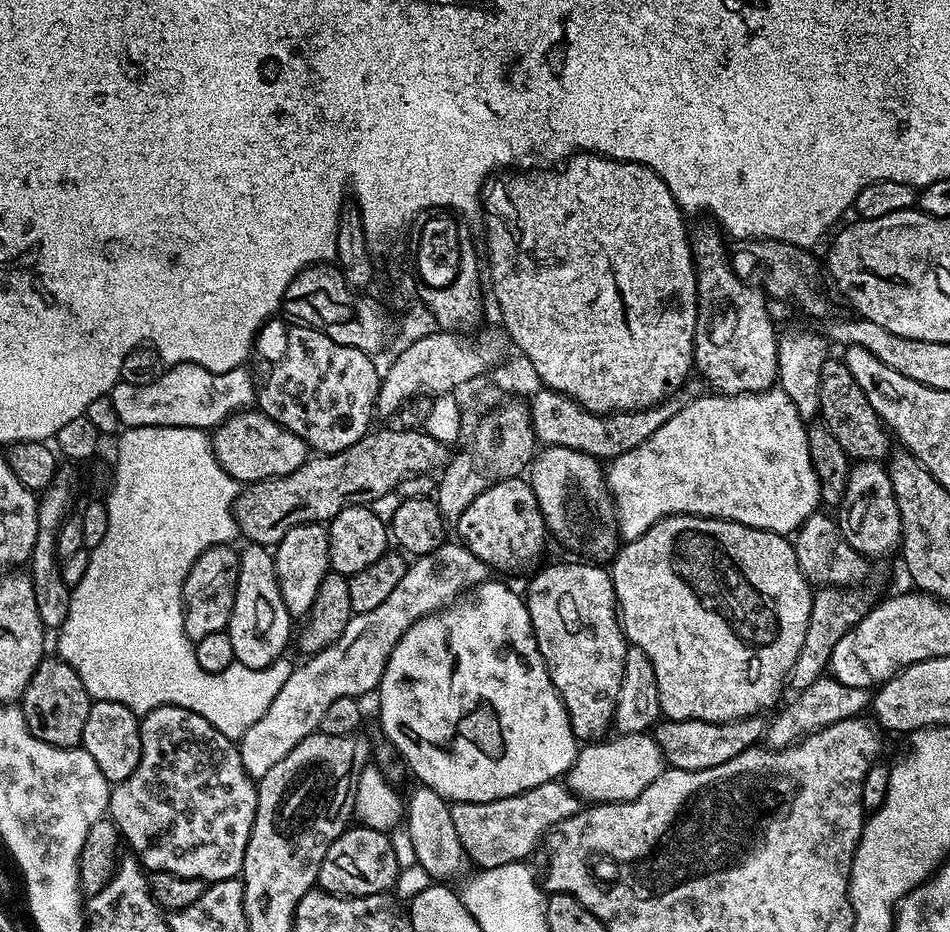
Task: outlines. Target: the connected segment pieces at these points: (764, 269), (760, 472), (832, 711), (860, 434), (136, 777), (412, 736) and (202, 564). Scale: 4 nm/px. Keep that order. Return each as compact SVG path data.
M741 240L735 245L736 249L731 249L730 263L732 269L738 274L738 278L755 282L762 289L765 297L776 300L793 300L797 304L797 309L801 313L807 308L830 308L830 298L822 289L816 288L822 280L822 264L812 257L813 253L807 248L790 246L786 242L777 240Z
M778 386L768 388L764 392L747 392L730 396L727 394L708 394L712 396L700 396L697 400L692 400L689 404L677 407L672 416L642 446L630 450L621 456L615 456L606 468L606 483L611 503L614 505L614 524L619 535L625 541L638 538L654 526L654 522L661 520L663 516L709 516L715 520L733 520L742 526L754 526L758 530L776 532L779 536L788 536L795 533L797 528L813 516L821 507L820 487L818 478L814 474L814 466L810 462L810 446L808 445L808 430L806 421L800 417L794 402L790 402L790 397Z
M825 674L815 680L806 690L796 692L793 704L788 704L776 717L771 717L766 733L766 744L770 748L789 748L797 740L804 739L812 732L822 730L826 726L834 726L834 722L851 720L859 717L860 712L869 707L870 692L866 688L842 686L831 675Z
M830 358L822 366L822 386L820 387L820 416L830 434L838 438L838 446L846 450L853 461L883 461L889 455L888 440L890 433L880 415L870 406L862 386L854 382L854 374L845 366L843 359Z
M158 706L154 710L143 713L139 717L140 737L142 738L142 754L138 758L138 766L134 766L134 774L126 778L120 784L111 785L108 793L108 811L117 830L120 831L123 843L133 848L135 855L138 857L141 865L148 872L169 872L182 878L198 878L205 882L215 882L218 880L235 880L242 873L242 862L246 854L246 842L250 842L250 830L254 826L254 814L256 813L256 789L257 781L246 774L246 766L242 766L240 749L237 741L226 738L206 718L186 710L182 706Z
M489 578L483 584L479 584L467 598L455 604L449 604L441 612L435 612L414 622L414 626L410 626L410 630L402 634L398 646L394 646L386 662L386 670L380 679L379 696L380 728L384 731L383 739L396 749L407 771L411 775L413 772L420 779L417 781L423 787L434 790L441 798L452 804L494 802L502 798L510 798L514 794L522 794L526 790L534 790L534 786L542 786L551 780L559 781L572 769L572 763L576 760L578 741L570 726L570 718L566 714L566 706L562 702L560 692L554 686L546 670L546 662L538 650L538 642L534 638L525 597L521 593L519 596L514 589L499 584L495 578Z
M219 544L208 548L190 566L184 579L184 629L189 640L195 642L206 634L225 631L234 606L240 558L235 547Z

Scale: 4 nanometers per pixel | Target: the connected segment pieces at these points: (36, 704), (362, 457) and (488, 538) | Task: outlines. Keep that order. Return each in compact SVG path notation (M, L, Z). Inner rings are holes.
M45 658L26 686L22 711L29 732L42 738L42 742L50 742L50 746L59 748L79 748L82 745L82 730L86 730L86 714L90 714L92 702L86 686L82 686L82 680L65 660Z
M384 428L381 432L376 431L369 431L367 436L354 442L354 446L350 446L345 452L335 452L332 456L313 455L298 470L294 470L294 474L247 485L236 499L234 509L239 535L245 536L245 541L253 544L275 546L285 534L294 530L294 526L330 522L350 504L375 505L375 500L380 500L387 492L394 491L407 476L424 476L432 471L435 473L443 469L450 460L449 445L438 442L423 430L415 432L412 428Z
M524 478L500 480L478 494L478 498L466 506L466 514L455 521L454 528L460 531L459 539L465 548L482 558L489 569L501 568L504 572L524 568L531 560L538 559L546 537L544 515L538 506L538 498L534 498L531 483Z

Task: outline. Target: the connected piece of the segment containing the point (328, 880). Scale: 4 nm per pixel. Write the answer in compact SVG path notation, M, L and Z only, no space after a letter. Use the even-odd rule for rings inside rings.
M352 826L333 842L330 850L326 850L326 858L322 858L322 866L318 870L316 879L323 891L332 892L335 896L369 896L395 889L400 869L389 833L370 830L363 826Z

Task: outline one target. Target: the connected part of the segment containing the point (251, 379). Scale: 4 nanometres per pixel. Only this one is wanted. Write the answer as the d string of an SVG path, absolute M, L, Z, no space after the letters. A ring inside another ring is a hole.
M196 364L171 365L147 386L130 386L121 380L110 393L114 411L125 429L202 428L214 430L229 417L256 404L256 377L253 369L241 366L225 372L211 372Z

